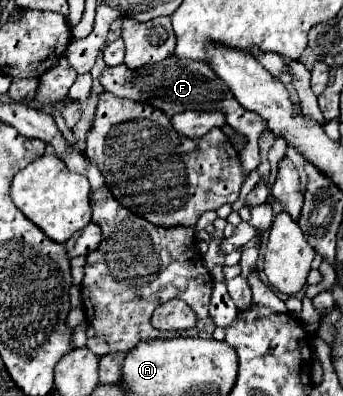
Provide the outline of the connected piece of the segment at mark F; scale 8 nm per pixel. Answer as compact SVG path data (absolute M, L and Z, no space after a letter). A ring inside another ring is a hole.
M173 54L173 56L165 58L163 62L143 66L143 68L137 68L137 70L131 70L125 64L119 64L119 66L113 66L113 68L107 66L101 72L101 84L107 92L111 92L119 98L149 104L149 106L165 112L167 116L173 116L177 112L185 112L185 110L221 112L225 116L227 124L233 126L235 130L243 132L249 138L249 142L257 142L259 132L267 128L267 120L263 120L257 112L245 110L235 100L235 96L231 94L227 84L207 64L203 64L199 60L179 58L179 56Z

